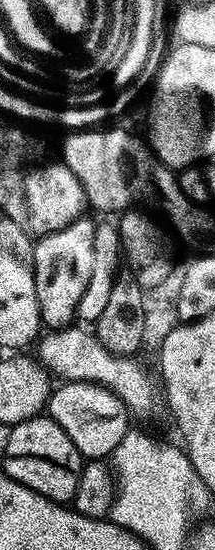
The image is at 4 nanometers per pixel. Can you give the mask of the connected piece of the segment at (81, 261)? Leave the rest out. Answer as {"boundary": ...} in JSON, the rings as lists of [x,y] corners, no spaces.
{"boundary":[[[79,217],[69,227],[38,238],[31,250],[39,319],[48,330],[68,328],[76,320],[81,295],[85,295],[85,287],[89,287],[89,278],[93,275],[93,235],[96,226],[96,222],[90,221],[89,217]]]}

